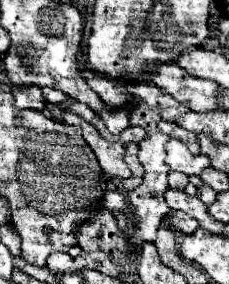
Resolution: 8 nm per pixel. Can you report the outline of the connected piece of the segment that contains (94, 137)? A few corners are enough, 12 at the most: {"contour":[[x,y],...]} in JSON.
{"contour":[[65,112],[61,122],[79,126],[109,178],[129,178],[123,144],[103,140],[89,122]]}

